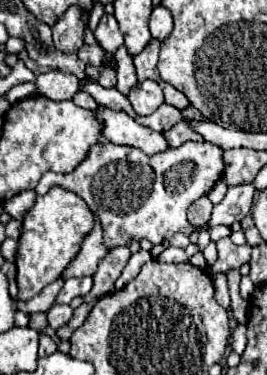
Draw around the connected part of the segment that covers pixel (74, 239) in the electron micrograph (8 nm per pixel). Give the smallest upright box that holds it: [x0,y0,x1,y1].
[17,187,95,299]

